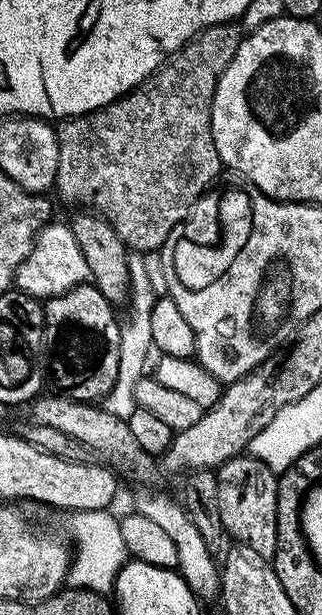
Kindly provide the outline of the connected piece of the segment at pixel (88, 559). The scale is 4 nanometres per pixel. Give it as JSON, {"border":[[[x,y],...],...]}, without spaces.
{"border":[[[112,510],[75,511],[68,516],[69,535],[73,538],[75,550],[71,555],[69,565],[70,587],[86,587],[89,591],[109,593],[114,590],[117,574],[127,562],[127,552],[123,545],[123,533],[118,516],[113,516]]]}

